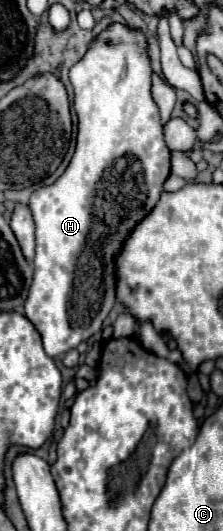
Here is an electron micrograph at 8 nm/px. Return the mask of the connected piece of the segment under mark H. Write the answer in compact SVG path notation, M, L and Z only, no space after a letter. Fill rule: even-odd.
M112 24L102 32L90 44L84 60L70 70L74 110L78 114L76 152L66 172L54 184L34 190L28 204L36 222L36 256L34 280L24 310L52 358L76 348L102 328L116 302L116 258L132 230L152 212L164 192L162 186L170 174L170 150L164 142L158 106L150 96L150 76L144 36L122 24Z

